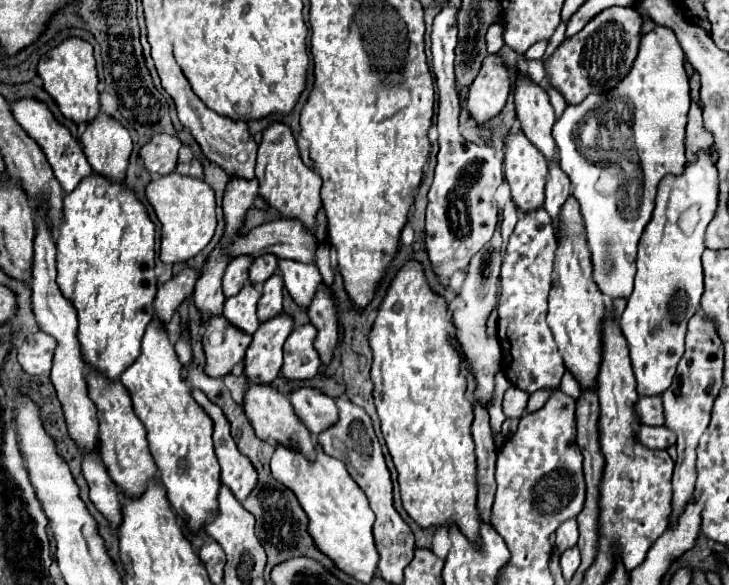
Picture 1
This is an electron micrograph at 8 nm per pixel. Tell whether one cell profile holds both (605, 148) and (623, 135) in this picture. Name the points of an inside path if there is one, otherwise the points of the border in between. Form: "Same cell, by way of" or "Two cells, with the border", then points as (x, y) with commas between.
Same cell, by way of (615, 143)

